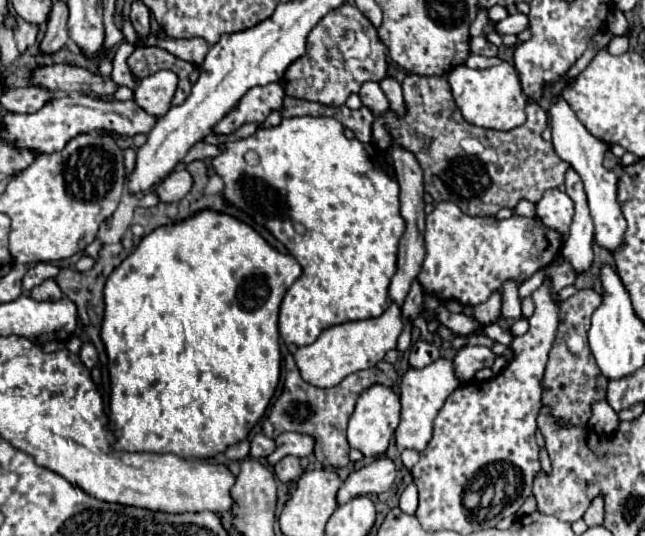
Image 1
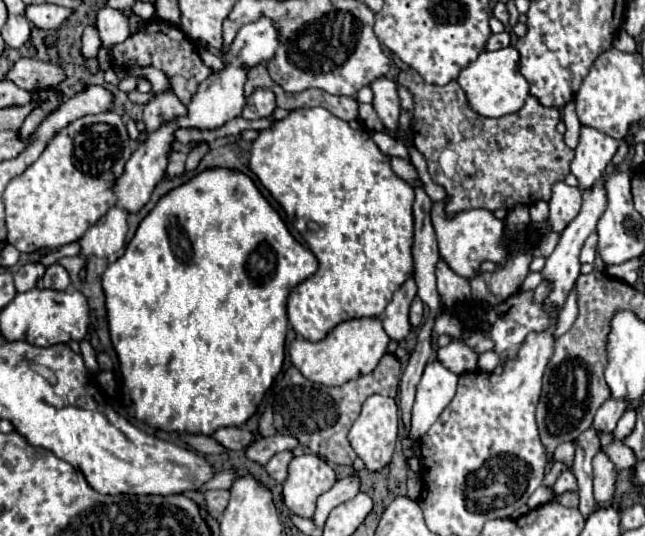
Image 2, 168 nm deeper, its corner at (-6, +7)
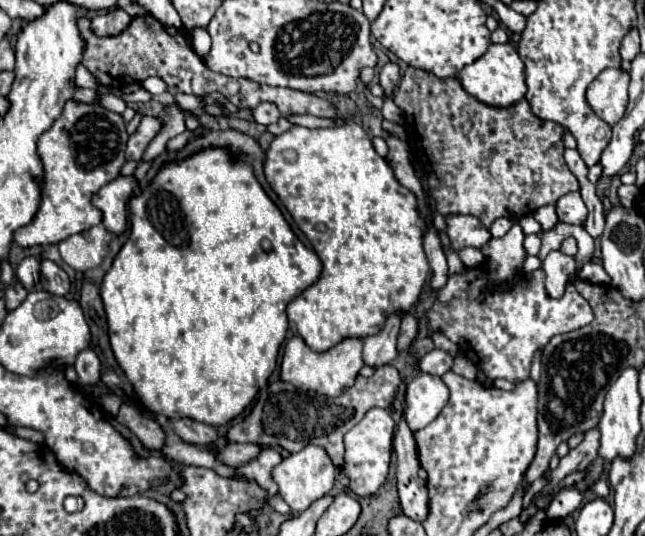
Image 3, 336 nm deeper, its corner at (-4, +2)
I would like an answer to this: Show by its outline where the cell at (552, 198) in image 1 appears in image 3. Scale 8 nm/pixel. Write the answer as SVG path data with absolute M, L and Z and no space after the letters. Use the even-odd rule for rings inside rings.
M575 191L575 193L567 193L563 195L557 203L557 217L565 223L573 223L573 225L583 225L585 219L587 219L587 207L581 199L581 193Z

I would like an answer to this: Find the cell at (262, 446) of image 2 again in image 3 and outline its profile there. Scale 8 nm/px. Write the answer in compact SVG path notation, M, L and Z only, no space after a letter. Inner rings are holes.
M227 443L225 447L221 449L213 449L213 453L217 455L217 459L229 467L239 467L251 459L255 459L259 455L261 447L259 445L253 445L253 443L245 443L245 445L239 445L239 443Z

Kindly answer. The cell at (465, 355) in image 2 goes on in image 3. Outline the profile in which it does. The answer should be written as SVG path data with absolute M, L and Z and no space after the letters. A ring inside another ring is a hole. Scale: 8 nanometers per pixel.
M433 349L433 351L429 351L425 357L419 359L419 369L421 369L423 373L441 377L445 371L451 369L451 363L453 363L453 357L451 357L449 353L439 351L439 349Z

